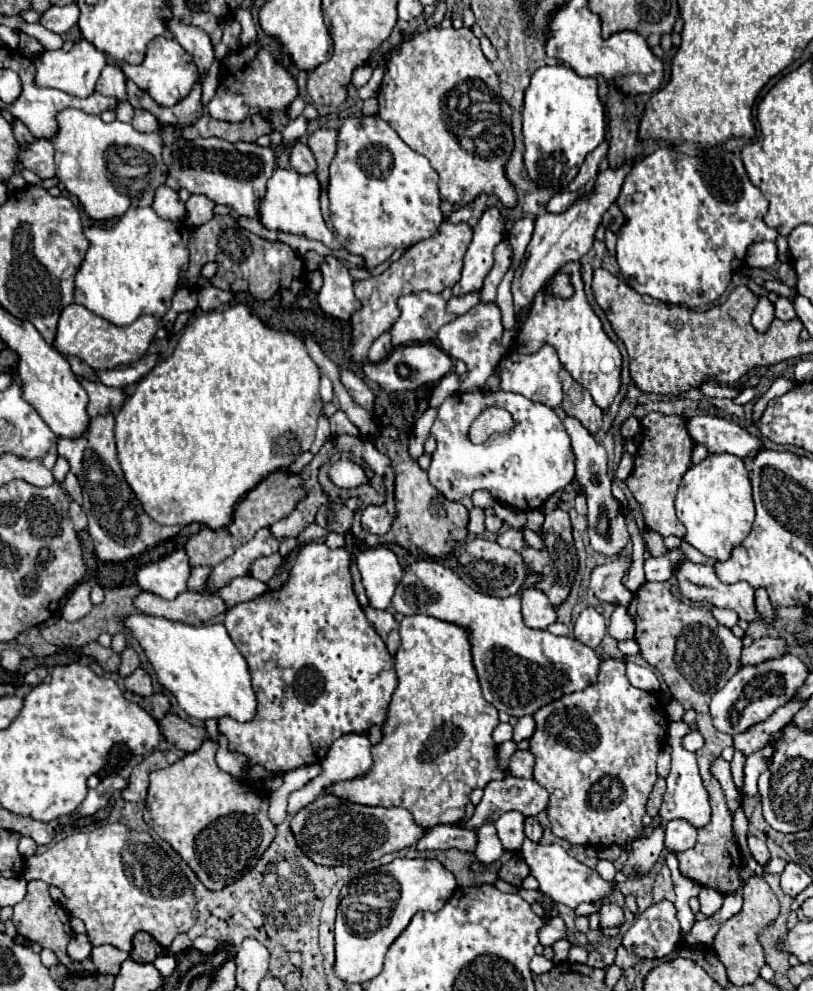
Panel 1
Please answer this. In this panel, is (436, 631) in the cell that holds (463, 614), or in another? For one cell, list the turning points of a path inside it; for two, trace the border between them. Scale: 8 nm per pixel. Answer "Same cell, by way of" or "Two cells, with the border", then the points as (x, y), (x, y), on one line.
Two cells, with the border (404, 616), (426, 615), (427, 617), (462, 627), (462, 630), (465, 630), (469, 636), (471, 657), (476, 671)

